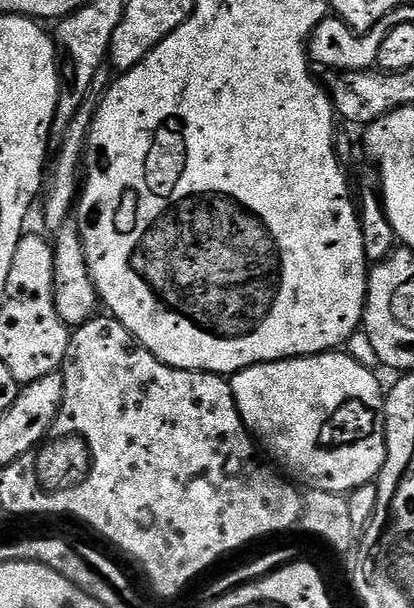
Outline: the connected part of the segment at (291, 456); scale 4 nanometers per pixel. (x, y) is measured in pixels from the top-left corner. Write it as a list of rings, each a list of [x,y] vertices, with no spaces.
[[[345,350],[253,364],[242,372],[232,373],[231,383],[246,428],[298,485],[309,484],[310,489],[348,494],[359,486],[374,483],[383,470],[386,393],[382,392],[379,382],[375,382],[372,368],[364,368]]]

